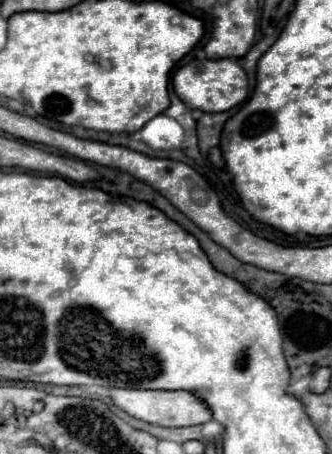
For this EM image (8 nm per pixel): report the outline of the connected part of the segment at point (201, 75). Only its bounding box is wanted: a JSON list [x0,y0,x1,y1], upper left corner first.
[172,59,248,113]

